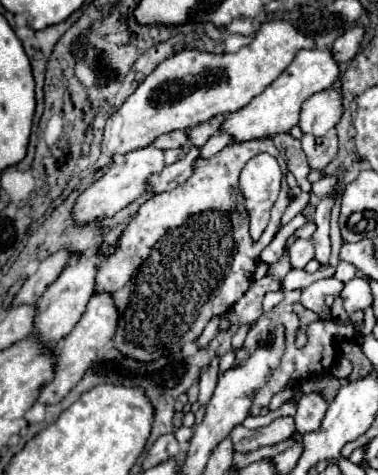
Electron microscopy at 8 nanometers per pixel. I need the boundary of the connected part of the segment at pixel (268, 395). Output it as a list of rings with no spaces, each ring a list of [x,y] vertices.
[[[282,311],[274,323],[282,323],[282,325],[286,327],[286,353],[284,353],[284,357],[282,357],[278,369],[272,373],[272,379],[256,393],[249,413],[251,416],[258,416],[261,408],[263,408],[264,405],[268,405],[272,397],[274,397],[278,391],[284,389],[286,383],[290,383],[290,381],[300,381],[300,379],[304,379],[304,377],[308,377],[308,375],[326,375],[326,373],[330,373],[330,369],[332,369],[332,365],[334,365],[334,361],[336,361],[336,357],[338,357],[336,337],[338,337],[338,335],[342,335],[342,337],[354,337],[354,329],[362,329],[362,325],[358,325],[358,323],[340,325],[340,323],[336,323],[334,319],[320,319],[320,321],[314,321],[314,323],[308,325],[308,329],[306,329],[306,335],[308,335],[306,345],[304,345],[304,347],[296,347],[294,339],[296,339],[296,331],[300,329],[300,321],[298,321],[296,313],[292,313],[292,311]]]

